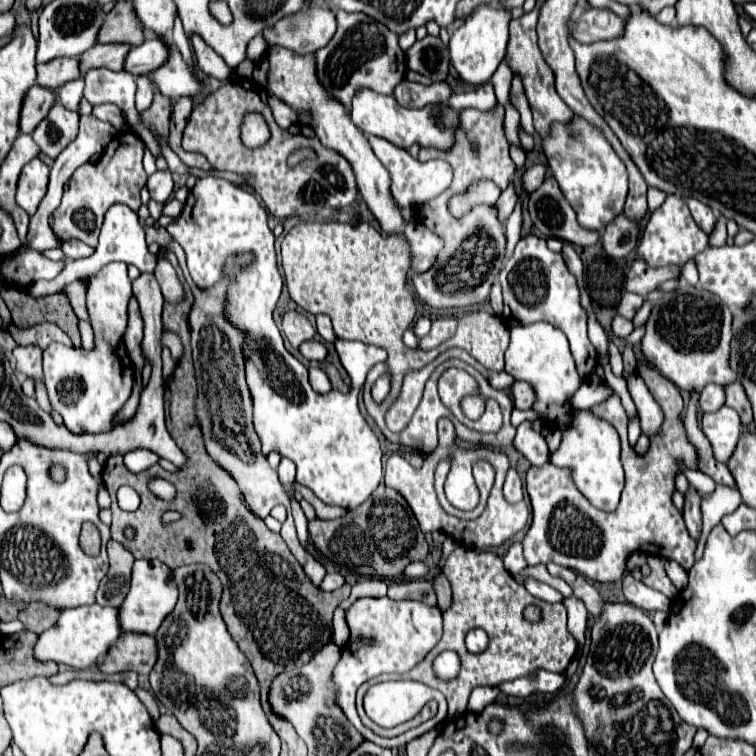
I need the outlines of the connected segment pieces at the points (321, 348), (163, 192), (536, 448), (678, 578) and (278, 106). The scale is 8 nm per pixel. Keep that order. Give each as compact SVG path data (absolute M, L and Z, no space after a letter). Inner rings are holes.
M308 340L308 342L304 342L302 346L300 346L300 354L304 356L304 358L308 358L308 360L318 360L318 362L322 362L326 356L328 356L328 348L322 344L322 342L318 342L318 340Z
M156 172L148 178L148 192L150 192L150 198L160 202L160 204L166 204L174 192L174 184L172 184L172 174L170 172Z
M524 422L518 426L518 434L514 438L514 448L524 454L532 466L542 466L548 462L548 456L550 456L550 450L548 450L548 444L546 440L534 432L530 428L530 422Z
M668 560L668 562L666 562L666 574L668 574L668 578L672 580L672 584L674 584L678 590L686 588L686 584L688 584L688 574L686 574L686 570L684 570L678 562Z
M270 96L270 108L272 108L274 120L276 120L282 128L290 128L292 124L298 122L298 114L296 114L288 104L284 104L282 100L278 100L276 96Z

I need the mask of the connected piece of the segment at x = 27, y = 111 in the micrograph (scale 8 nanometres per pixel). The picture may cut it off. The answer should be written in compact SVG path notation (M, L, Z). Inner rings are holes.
M40 86L30 88L30 92L26 94L24 104L22 104L20 132L32 134L36 124L46 118L46 112L50 112L54 102L56 102L56 96L54 96L52 90L46 90L46 88L40 88Z

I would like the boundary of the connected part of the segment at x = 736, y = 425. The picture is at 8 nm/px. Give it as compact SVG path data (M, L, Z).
M722 406L718 412L704 414L702 432L712 442L718 462L728 462L742 434L742 420L736 410Z

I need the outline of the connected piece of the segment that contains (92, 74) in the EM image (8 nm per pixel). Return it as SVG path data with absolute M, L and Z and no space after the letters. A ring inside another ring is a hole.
M92 68L84 76L86 80L86 94L84 98L98 106L98 104L116 104L128 118L128 124L134 126L140 122L139 112L134 108L134 94L136 94L136 78L130 72L114 72L108 68Z

